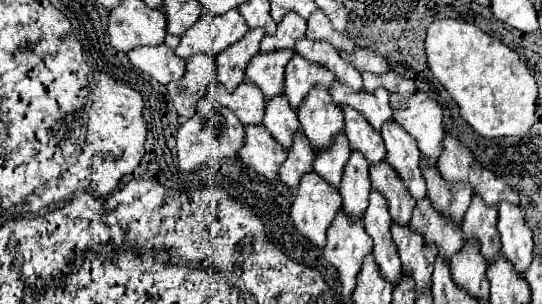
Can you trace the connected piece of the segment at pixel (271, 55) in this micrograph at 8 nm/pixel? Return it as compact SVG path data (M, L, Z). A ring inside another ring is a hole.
M291 48L285 50L273 50L273 52L259 52L253 56L253 60L245 68L247 80L251 80L255 86L261 88L265 98L273 98L283 92L283 74L285 66L291 60L295 52Z

